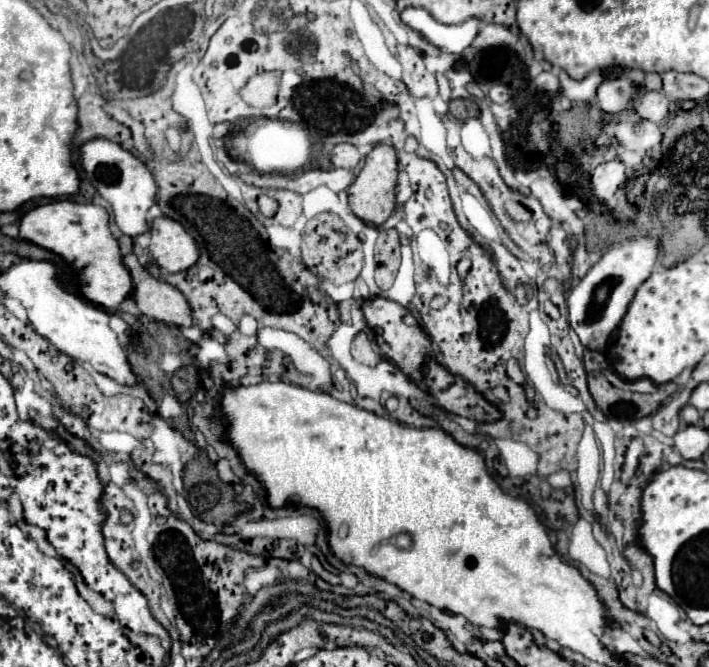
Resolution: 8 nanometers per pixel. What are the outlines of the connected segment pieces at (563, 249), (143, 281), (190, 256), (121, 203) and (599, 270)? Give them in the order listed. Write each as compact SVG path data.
M555 223L555 225L551 227L549 245L551 245L551 249L555 251L557 263L567 261L567 257L571 255L571 251L569 251L569 243L567 243L567 231L563 229L563 225L561 225L561 223Z
M125 255L123 261L131 271L135 283L133 299L137 307L143 311L143 315L151 317L153 321L161 321L175 327L193 325L191 305L177 287L149 275L149 271L139 263L137 255Z
M155 219L151 223L151 245L153 259L169 273L187 271L199 261L199 247L195 239L175 219Z
M93 139L81 147L81 165L85 169L85 175L95 185L99 195L107 199L113 207L113 217L119 229L129 235L143 235L149 233L149 223L145 219L147 211L155 205L157 195L157 183L151 171L143 161L139 161L131 151L125 151L113 141L107 139Z
M643 235L627 241L621 247L609 249L597 265L589 269L589 273L581 279L581 283L571 291L567 299L569 307L569 325L579 335L581 343L587 349L603 351L611 333L621 323L631 299L635 297L637 287L653 273L655 263L659 261L661 239L657 235Z

